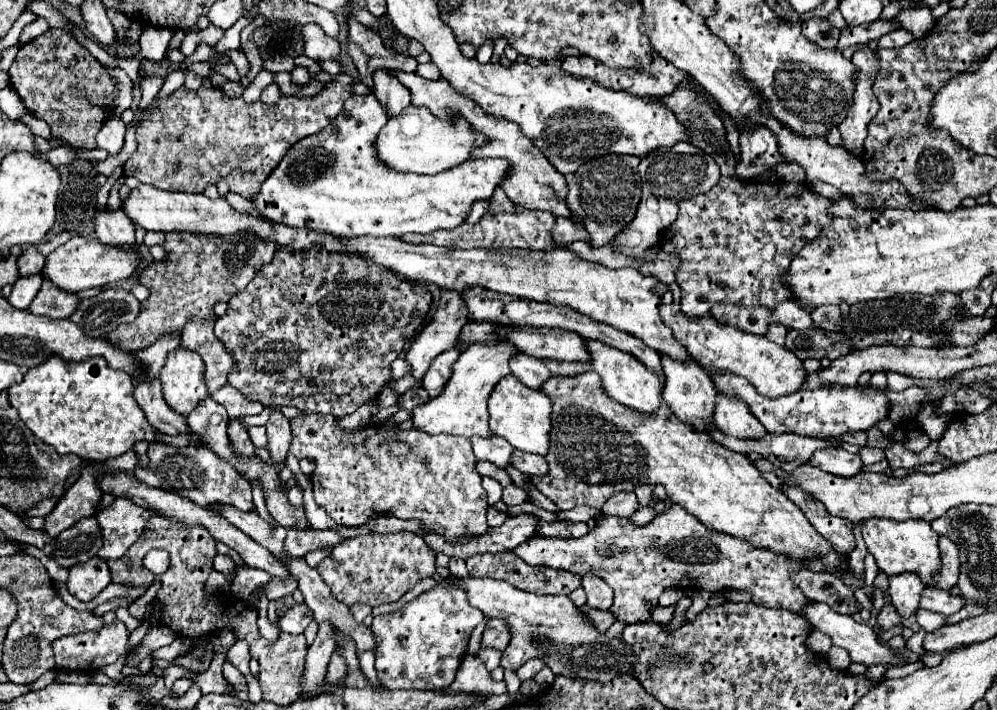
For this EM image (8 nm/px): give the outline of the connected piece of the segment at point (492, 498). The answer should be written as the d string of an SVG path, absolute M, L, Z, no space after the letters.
M482 477L482 487L488 493L488 505L490 507L494 507L498 501L502 501L502 485L498 481L488 479L488 477Z

